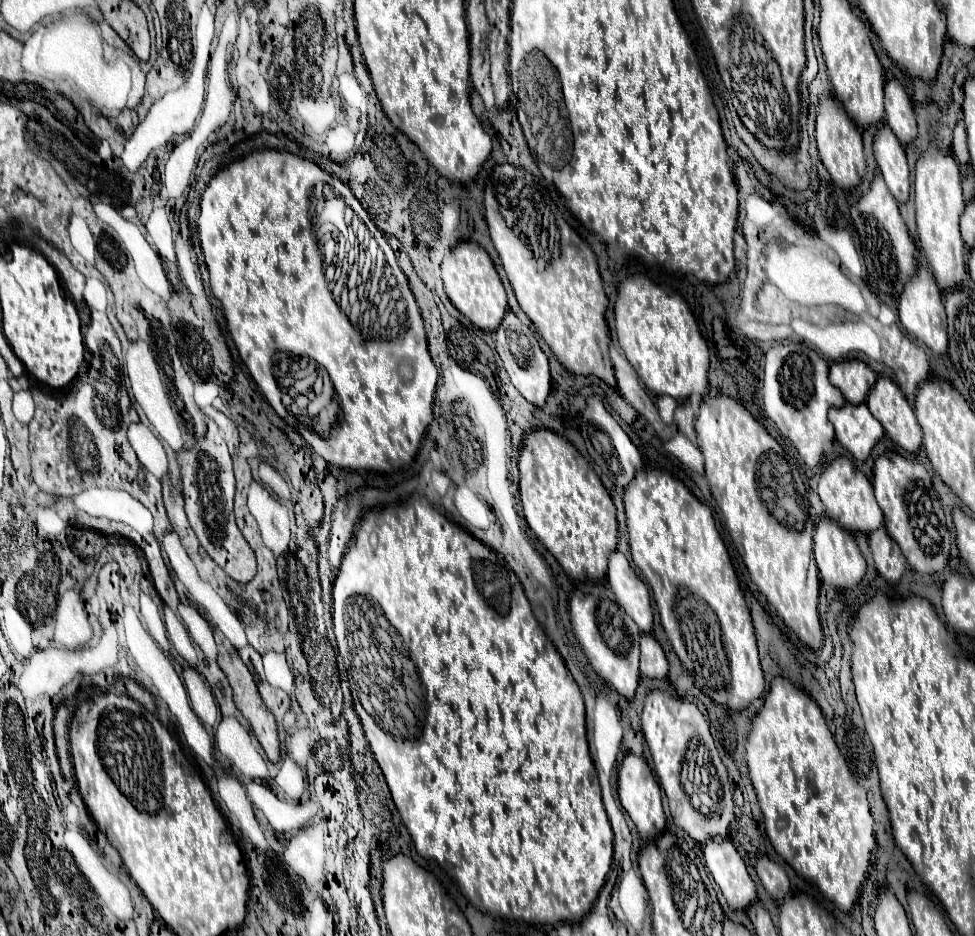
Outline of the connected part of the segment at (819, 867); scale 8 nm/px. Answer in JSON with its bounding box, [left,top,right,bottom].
[745,678,877,912]

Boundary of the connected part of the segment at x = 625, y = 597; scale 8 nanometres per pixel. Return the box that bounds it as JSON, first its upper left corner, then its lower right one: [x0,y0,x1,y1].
[607,550,653,634]

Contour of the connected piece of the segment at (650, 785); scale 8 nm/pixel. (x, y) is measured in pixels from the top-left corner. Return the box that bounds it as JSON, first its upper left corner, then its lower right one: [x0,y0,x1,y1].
[617,754,665,840]

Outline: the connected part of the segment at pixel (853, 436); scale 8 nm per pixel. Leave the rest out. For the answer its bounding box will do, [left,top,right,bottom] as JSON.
[829,404,883,462]

